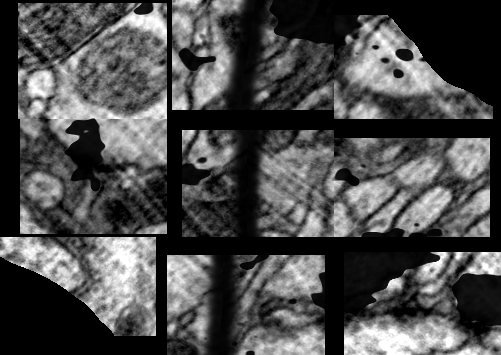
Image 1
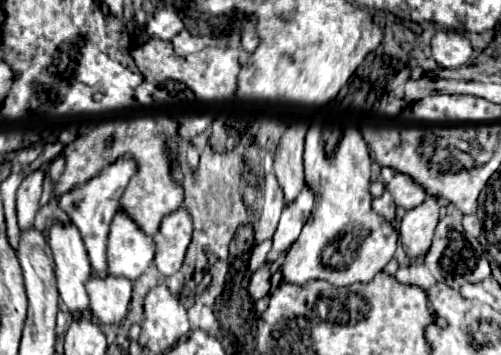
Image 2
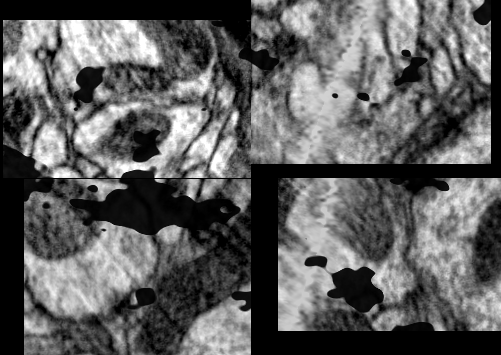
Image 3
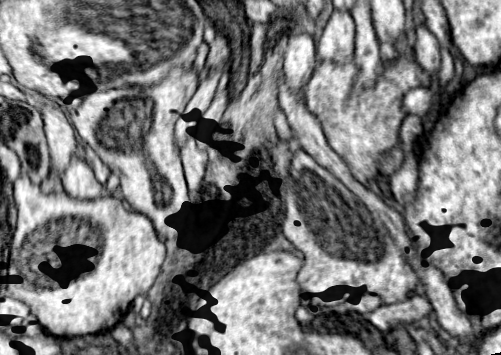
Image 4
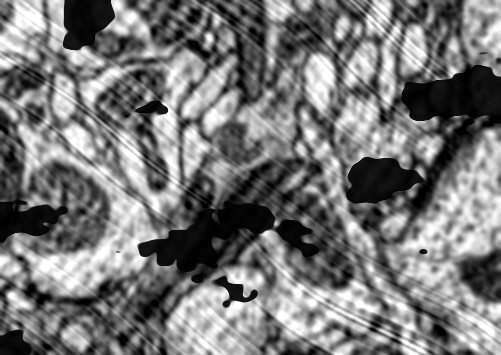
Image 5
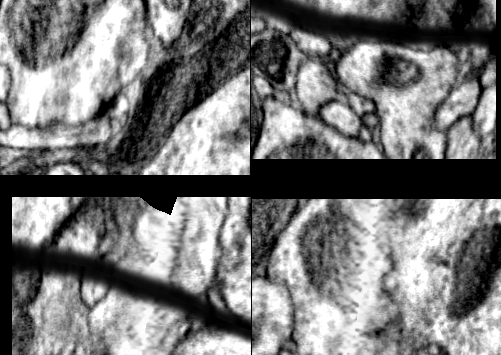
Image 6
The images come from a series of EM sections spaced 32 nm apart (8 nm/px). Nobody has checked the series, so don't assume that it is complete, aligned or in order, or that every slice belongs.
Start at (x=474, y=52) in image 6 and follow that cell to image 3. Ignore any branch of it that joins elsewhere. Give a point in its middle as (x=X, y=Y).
(x=227, y=94)

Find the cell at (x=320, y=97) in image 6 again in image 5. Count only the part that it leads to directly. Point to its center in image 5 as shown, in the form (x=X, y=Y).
(x=65, y=97)

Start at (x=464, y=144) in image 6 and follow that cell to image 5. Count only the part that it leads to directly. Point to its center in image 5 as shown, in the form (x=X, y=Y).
(x=195, y=146)

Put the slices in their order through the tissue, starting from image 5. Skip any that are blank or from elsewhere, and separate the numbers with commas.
5, 4, 1, 3, 2, 6

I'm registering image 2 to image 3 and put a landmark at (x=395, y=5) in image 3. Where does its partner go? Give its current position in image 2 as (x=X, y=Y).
(x=82, y=296)

